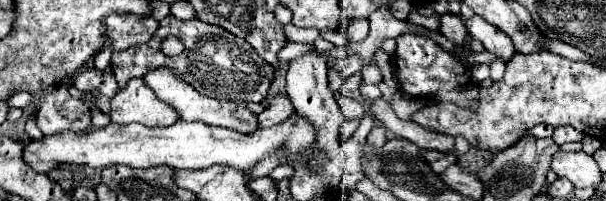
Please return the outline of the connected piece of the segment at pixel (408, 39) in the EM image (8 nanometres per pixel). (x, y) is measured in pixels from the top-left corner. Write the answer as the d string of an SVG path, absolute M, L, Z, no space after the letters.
M411 33L397 37L397 51L393 55L393 61L397 67L397 81L401 91L413 97L427 97L427 95L437 95L441 91L453 91L465 87L471 79L467 65L461 63L455 55L443 51L437 43L433 43L427 37Z

